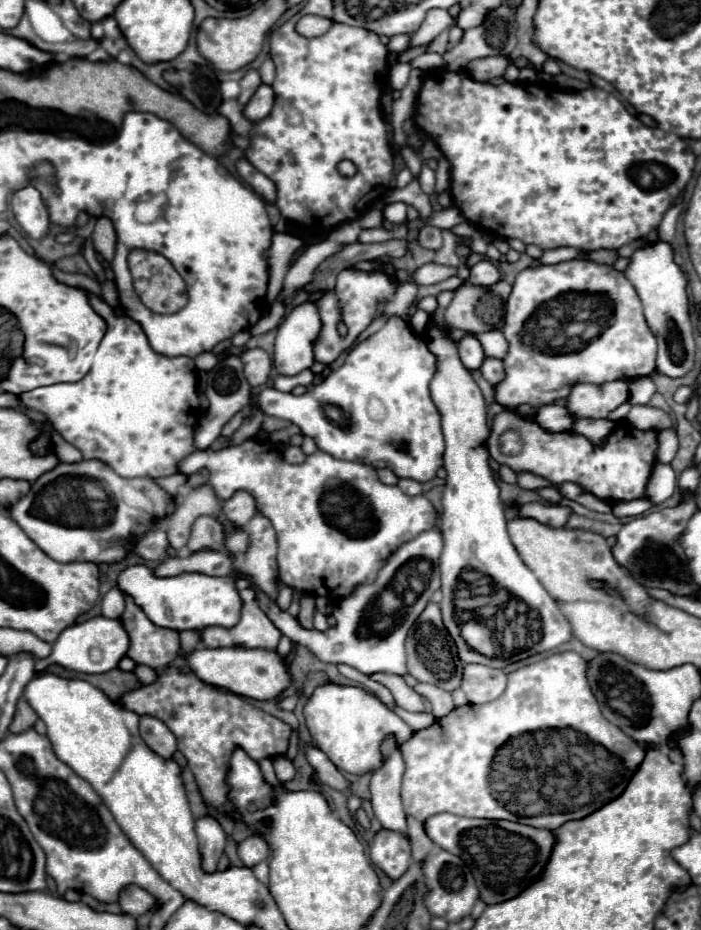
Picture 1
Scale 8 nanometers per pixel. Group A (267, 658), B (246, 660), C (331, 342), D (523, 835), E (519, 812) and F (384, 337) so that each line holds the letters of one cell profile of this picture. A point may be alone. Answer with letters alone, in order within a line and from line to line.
A B
C
D
E
F

